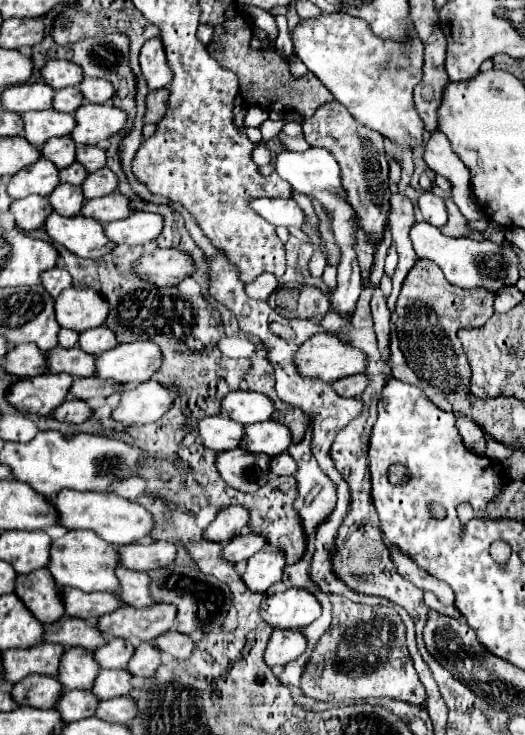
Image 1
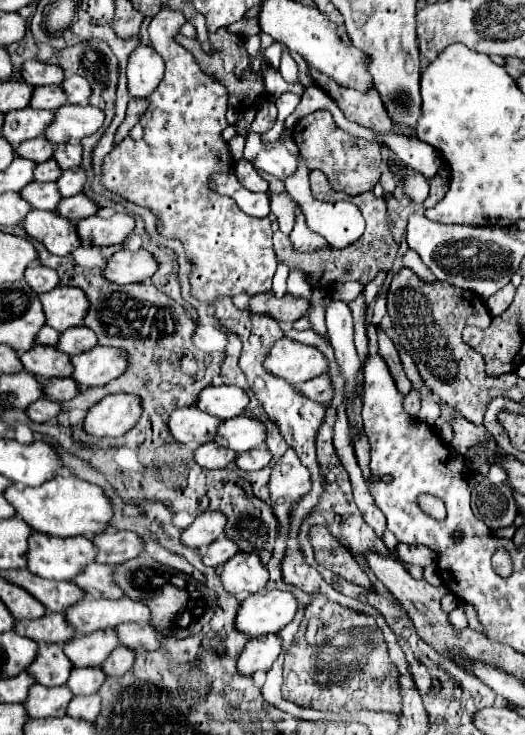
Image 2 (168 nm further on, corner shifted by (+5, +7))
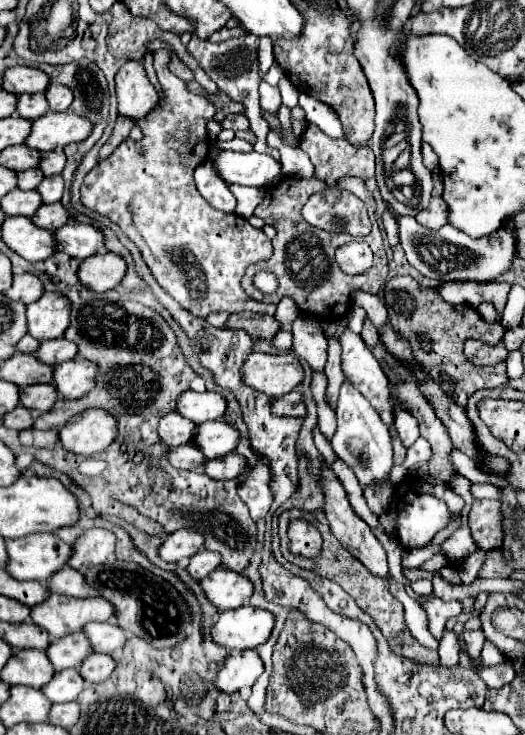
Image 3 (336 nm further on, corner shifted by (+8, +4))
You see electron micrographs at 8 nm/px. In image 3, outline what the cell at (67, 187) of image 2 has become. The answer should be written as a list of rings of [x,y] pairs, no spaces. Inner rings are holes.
[[[50,176],[44,178],[40,182],[40,188],[36,188],[38,194],[42,196],[42,204],[52,204],[58,202],[62,198],[62,190],[64,190],[64,180],[62,176]]]

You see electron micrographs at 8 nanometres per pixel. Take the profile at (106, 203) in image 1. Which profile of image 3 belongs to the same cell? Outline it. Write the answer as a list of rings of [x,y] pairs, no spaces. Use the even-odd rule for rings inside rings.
[[[60,202],[56,204],[42,204],[38,210],[36,210],[36,216],[32,216],[32,222],[38,226],[38,228],[44,228],[44,230],[50,230],[54,232],[56,228],[64,226],[70,222],[70,214],[64,210],[64,206]]]

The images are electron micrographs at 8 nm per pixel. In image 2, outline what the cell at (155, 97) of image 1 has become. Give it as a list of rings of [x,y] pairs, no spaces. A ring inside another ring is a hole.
[[[131,99],[129,101],[127,117],[125,117],[125,121],[121,123],[121,127],[115,133],[115,143],[121,143],[127,137],[127,133],[133,129],[133,125],[139,123],[141,115],[145,113],[145,109],[147,109],[147,99]]]

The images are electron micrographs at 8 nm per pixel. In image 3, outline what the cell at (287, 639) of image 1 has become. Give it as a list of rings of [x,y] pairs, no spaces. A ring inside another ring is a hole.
[[[256,650],[248,652],[228,652],[222,670],[216,674],[216,690],[224,694],[248,690],[256,678],[264,672],[264,664]]]

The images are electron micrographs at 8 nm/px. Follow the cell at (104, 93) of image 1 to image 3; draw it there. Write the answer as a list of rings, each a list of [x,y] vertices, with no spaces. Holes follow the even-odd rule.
[[[50,84],[44,92],[46,100],[48,100],[48,106],[52,112],[66,112],[68,106],[72,104],[74,100],[74,94],[70,88],[62,86],[62,84]]]

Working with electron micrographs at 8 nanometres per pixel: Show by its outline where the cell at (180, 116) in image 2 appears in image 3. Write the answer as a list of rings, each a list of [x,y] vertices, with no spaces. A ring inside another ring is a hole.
[[[158,50],[154,54],[154,68],[158,80],[166,92],[166,100],[160,100],[156,110],[142,120],[138,126],[144,132],[140,142],[124,140],[102,164],[92,168],[86,174],[84,184],[80,188],[80,202],[102,216],[108,216],[114,224],[118,224],[124,234],[138,246],[146,266],[152,270],[156,282],[188,312],[194,316],[206,318],[210,312],[256,312],[272,316],[276,312],[274,304],[260,304],[250,300],[240,280],[250,264],[260,260],[268,260],[272,256],[272,244],[266,234],[258,228],[246,224],[244,218],[236,214],[226,214],[212,208],[200,194],[196,194],[194,186],[194,170],[204,162],[208,156],[208,136],[206,136],[206,122],[214,116],[214,106],[208,98],[196,96],[188,92],[186,82],[174,76],[168,70],[170,54],[166,50]],[[140,236],[144,238],[146,246],[140,246]]]

